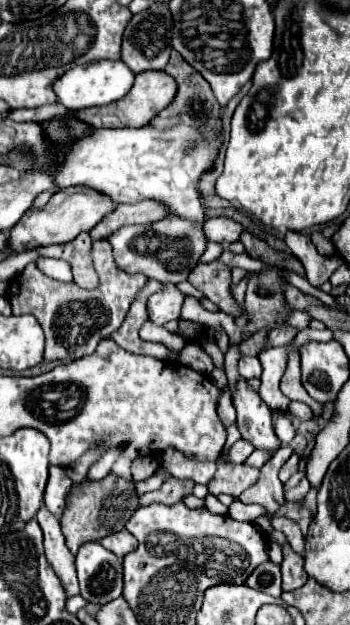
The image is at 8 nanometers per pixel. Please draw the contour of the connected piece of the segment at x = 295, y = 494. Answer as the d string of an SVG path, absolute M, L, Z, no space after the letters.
M303 478L295 488L291 488L291 490L285 492L285 498L287 498L287 500L303 500L305 494L309 492L309 488L311 488L311 484L305 482L305 478Z

